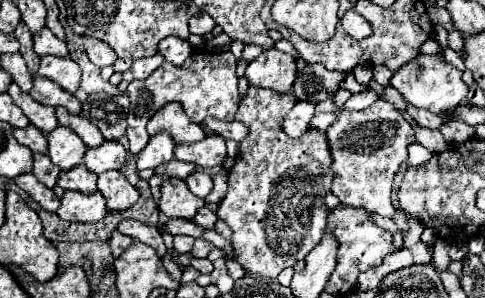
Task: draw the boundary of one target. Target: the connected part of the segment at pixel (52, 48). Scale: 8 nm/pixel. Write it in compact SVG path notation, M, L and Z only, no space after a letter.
M43 27L39 33L33 35L33 49L37 55L59 55L59 57L67 57L69 55L69 49L67 49L67 43L57 39L51 29Z

